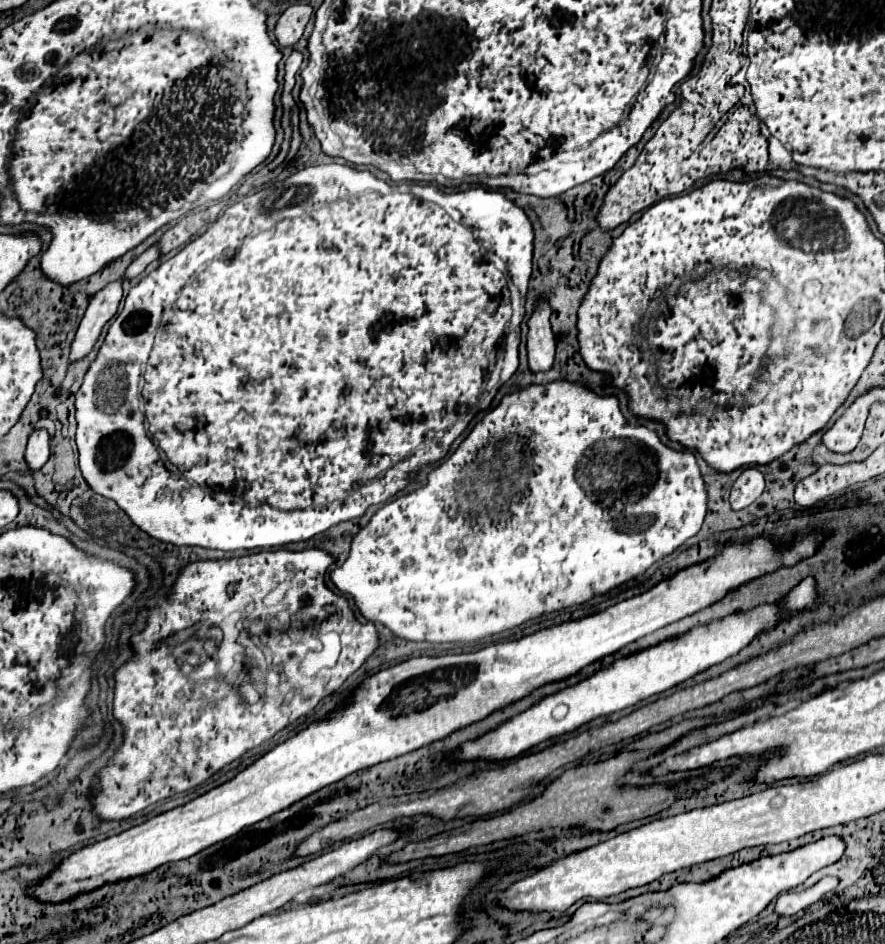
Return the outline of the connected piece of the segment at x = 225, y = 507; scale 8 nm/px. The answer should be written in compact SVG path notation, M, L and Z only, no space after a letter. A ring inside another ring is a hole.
M344 164L310 166L298 170L284 182L262 188L256 194L248 194L240 202L228 206L224 214L204 234L188 242L176 256L164 260L154 272L144 276L128 292L122 312L110 324L104 344L100 346L96 360L90 364L84 376L84 384L76 394L76 422L78 422L76 444L80 454L80 470L88 486L96 494L114 500L130 516L130 520L152 538L176 546L182 544L202 546L222 552L274 548L274 546L284 546L288 542L304 542L320 532L326 532L338 522L360 518L368 506L386 502L392 494L402 490L406 486L410 472L416 472L420 466L436 462L446 454L448 446L468 426L471 417L466 414L466 410L470 404L476 404L480 400L480 394L484 390L484 380L488 378L500 354L502 342L504 342L504 350L502 350L503 368L500 381L505 383L516 372L519 366L520 324L525 314L524 294L528 290L532 273L532 240L534 240L532 224L526 218L524 210L512 204L510 200L506 200L504 194L496 190L472 188L466 192L452 194L433 185L414 184L410 187L405 185L400 187L389 180L385 181L385 175L385 172L379 170L379 177L376 177L366 170L362 172L352 170ZM488 246L500 260L504 260L506 272L500 272L492 262L488 262ZM504 274L508 274L506 284L509 287L510 300L508 296L504 298L502 292ZM144 362L146 362L144 382L140 386ZM140 396L144 400L142 402L144 414L138 408ZM402 460L406 460L408 466L394 466L396 462ZM188 468L196 468L196 474L186 474L184 471Z

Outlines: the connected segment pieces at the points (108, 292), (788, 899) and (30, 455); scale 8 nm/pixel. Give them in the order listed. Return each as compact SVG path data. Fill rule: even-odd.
M110 282L106 284L88 304L88 310L80 322L80 328L76 332L76 338L72 342L72 354L70 360L80 360L82 356L86 356L92 346L96 344L104 324L116 314L118 304L122 300L122 282Z
M826 876L826 878L820 880L820 884L808 888L808 890L802 890L802 892L784 892L784 894L780 894L776 898L774 912L778 916L796 916L798 912L802 912L808 906L812 906L814 902L818 902L828 890L832 890L836 886L838 886L838 878Z
M42 428L42 430L34 430L28 438L28 446L26 446L26 462L30 466L30 470L38 470L46 464L50 456L50 434Z

